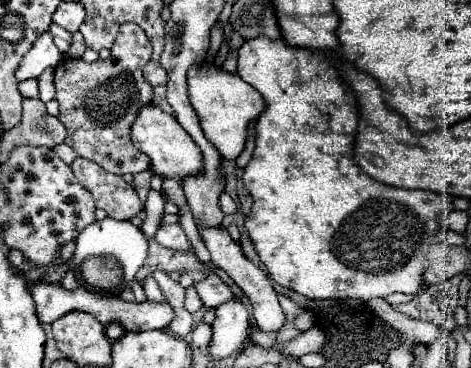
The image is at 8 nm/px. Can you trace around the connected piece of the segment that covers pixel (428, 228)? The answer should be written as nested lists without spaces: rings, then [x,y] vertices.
[[[252,38],[246,40],[242,44],[242,48],[238,50],[238,76],[248,82],[250,86],[254,86],[262,98],[266,100],[266,110],[262,112],[262,116],[256,122],[256,148],[252,154],[250,164],[244,170],[244,186],[252,196],[252,210],[244,220],[244,228],[262,260],[262,264],[266,266],[268,274],[272,276],[272,280],[276,280],[278,284],[282,284],[284,288],[290,288],[306,298],[314,298],[314,300],[336,300],[336,298],[354,298],[354,300],[370,300],[370,298],[386,298],[394,292],[404,292],[404,294],[416,294],[424,282],[424,272],[430,266],[430,248],[434,244],[434,238],[446,230],[442,224],[442,218],[454,210],[454,204],[444,198],[438,192],[430,192],[430,190],[406,190],[406,188],[396,188],[396,186],[386,186],[374,178],[370,178],[366,172],[362,172],[362,168],[354,162],[354,146],[356,146],[356,132],[358,132],[358,102],[356,102],[356,94],[348,88],[348,84],[344,84],[342,74],[338,68],[332,66],[330,58],[326,56],[324,50],[318,50],[318,58],[316,58],[316,50],[310,48],[298,48],[298,46],[290,46],[284,38],[280,40],[272,40],[272,38]]]

